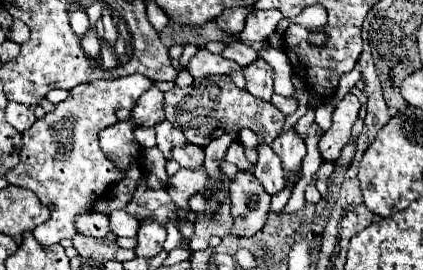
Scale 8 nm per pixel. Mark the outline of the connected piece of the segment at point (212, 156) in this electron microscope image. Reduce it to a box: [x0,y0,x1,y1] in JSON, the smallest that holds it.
[205,132,237,178]

